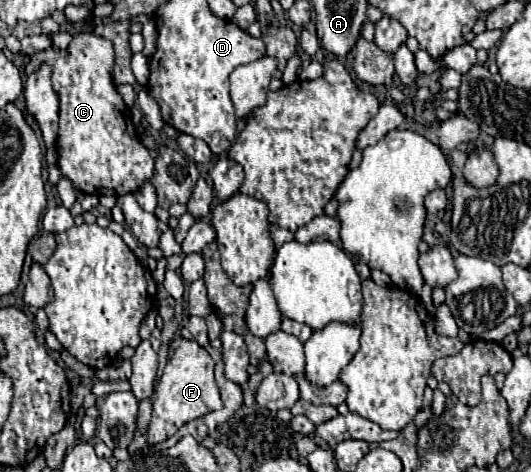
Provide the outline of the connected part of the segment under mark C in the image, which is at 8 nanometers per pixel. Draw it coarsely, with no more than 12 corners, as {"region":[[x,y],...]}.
{"region":[[112,42],[46,48],[60,100],[58,168],[82,194],[122,196],[154,174],[118,94]]}

